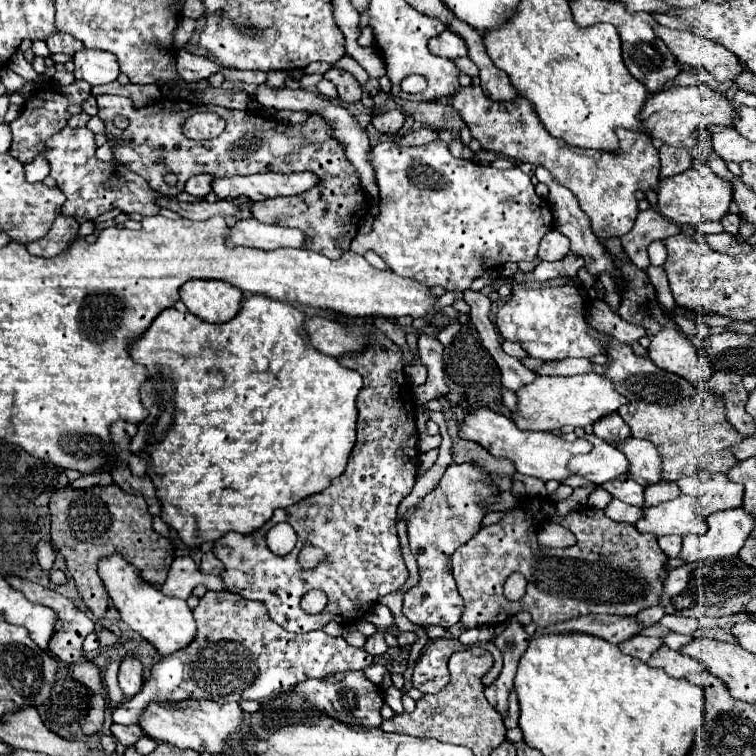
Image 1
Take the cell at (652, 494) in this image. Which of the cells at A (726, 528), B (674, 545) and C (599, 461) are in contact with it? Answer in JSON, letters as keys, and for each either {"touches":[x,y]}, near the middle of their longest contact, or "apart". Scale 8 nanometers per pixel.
{"A":"apart","B":"apart","C":"apart"}

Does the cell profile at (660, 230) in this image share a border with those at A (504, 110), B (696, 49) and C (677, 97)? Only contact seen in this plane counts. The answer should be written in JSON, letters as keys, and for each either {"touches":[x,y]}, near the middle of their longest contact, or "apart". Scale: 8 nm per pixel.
{"A":{"touches":[632,227]},"B":"apart","C":"apart"}

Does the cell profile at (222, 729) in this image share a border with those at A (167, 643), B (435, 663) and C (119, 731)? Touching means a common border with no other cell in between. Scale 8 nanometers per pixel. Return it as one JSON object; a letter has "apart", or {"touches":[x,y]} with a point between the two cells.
{"A":"apart","B":"apart","C":{"touches":[140,728]}}

